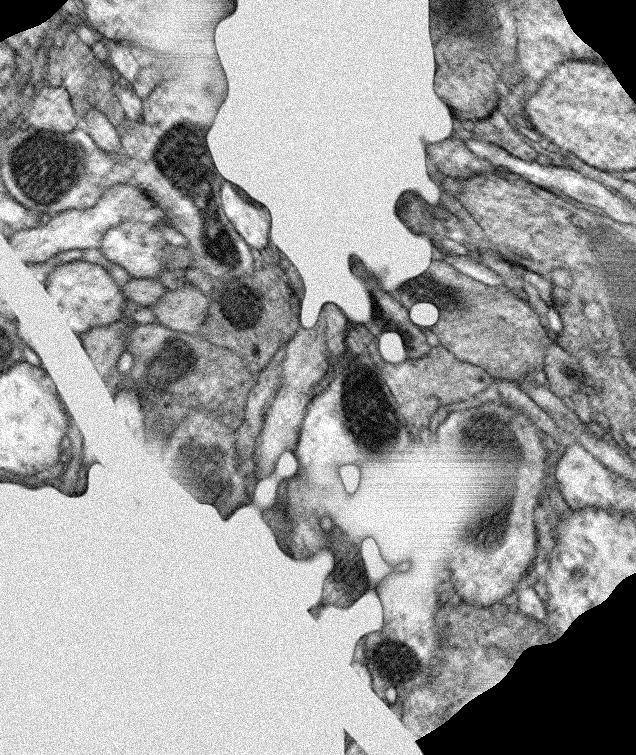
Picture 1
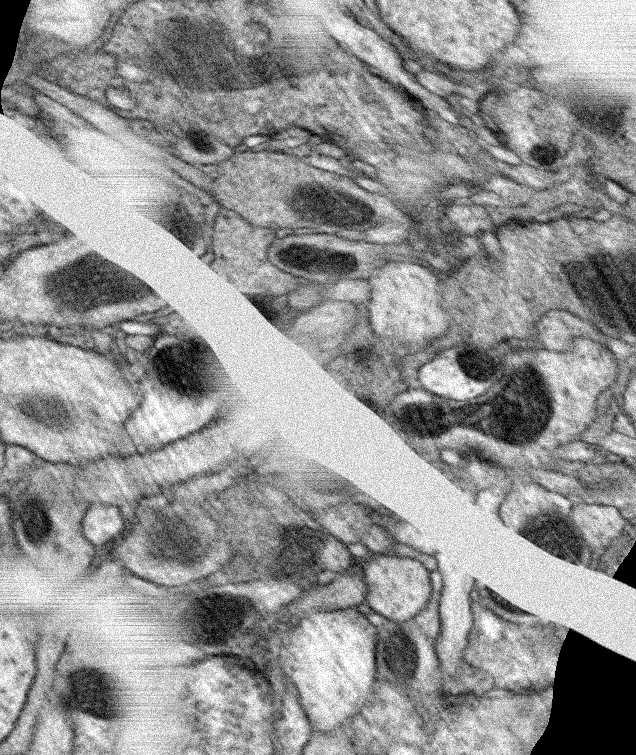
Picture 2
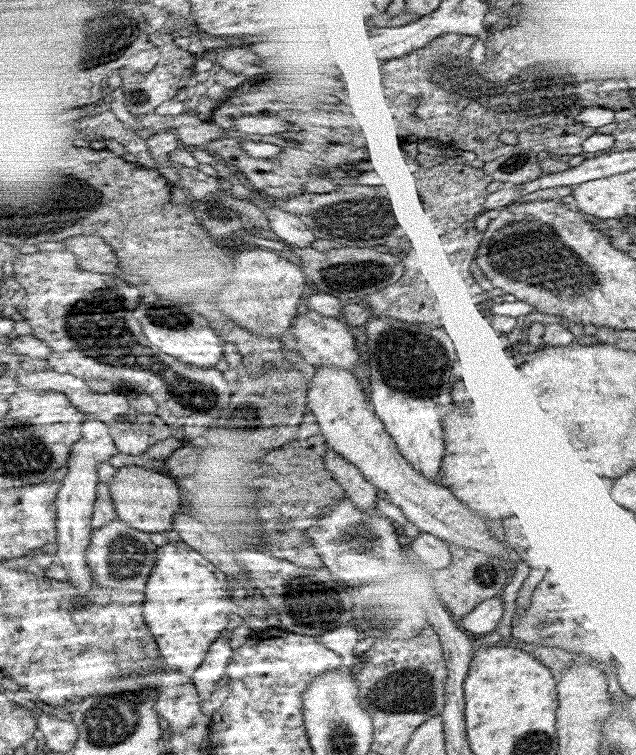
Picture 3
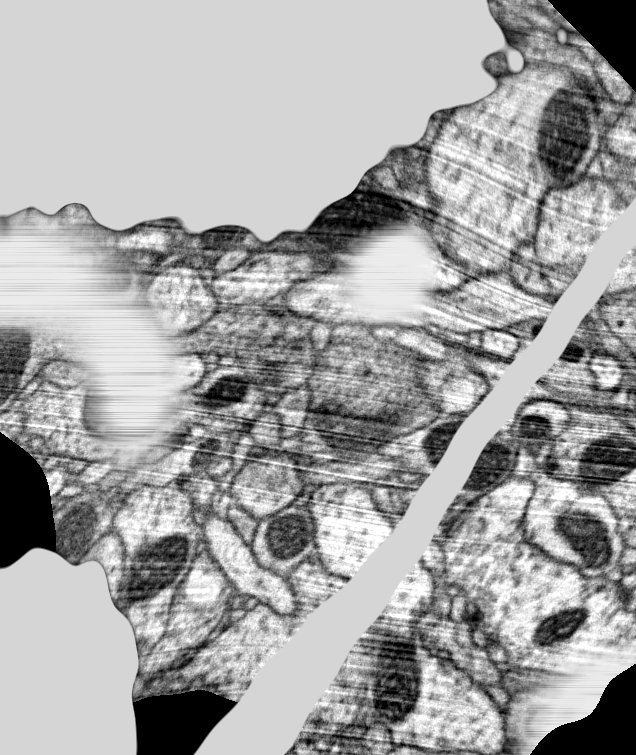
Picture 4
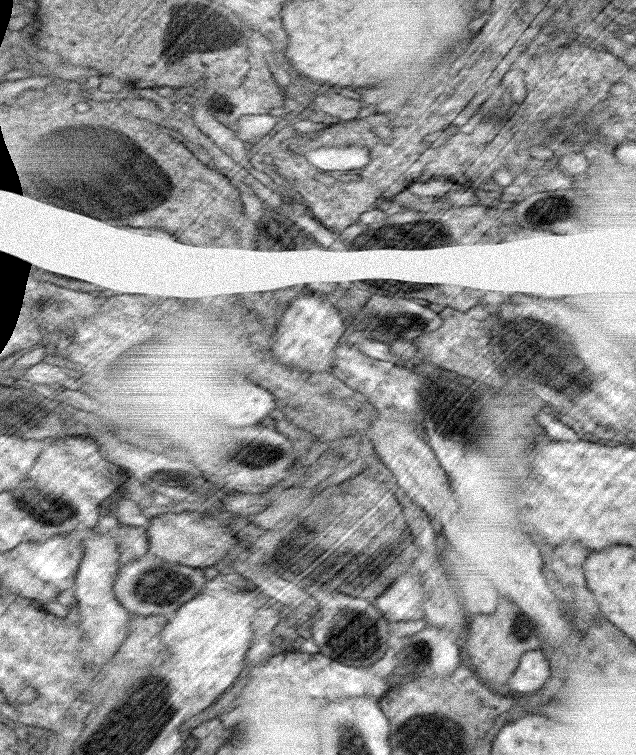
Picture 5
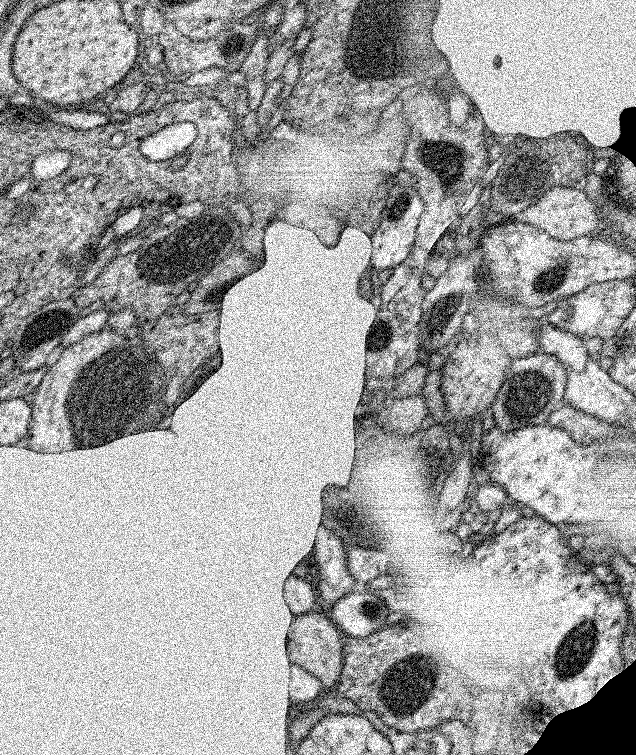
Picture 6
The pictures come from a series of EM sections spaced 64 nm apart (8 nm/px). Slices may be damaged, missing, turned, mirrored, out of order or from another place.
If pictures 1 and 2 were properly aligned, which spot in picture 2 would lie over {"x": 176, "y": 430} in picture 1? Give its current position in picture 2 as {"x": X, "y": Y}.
{"x": 234, "y": 552}

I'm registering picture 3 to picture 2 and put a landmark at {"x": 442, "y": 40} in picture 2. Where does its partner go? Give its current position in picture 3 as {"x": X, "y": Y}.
{"x": 242, "y": 11}

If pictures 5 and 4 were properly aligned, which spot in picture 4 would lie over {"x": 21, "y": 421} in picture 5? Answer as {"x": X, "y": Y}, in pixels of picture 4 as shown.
{"x": 82, "y": 532}

